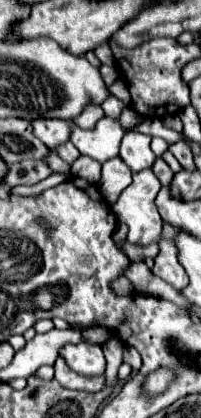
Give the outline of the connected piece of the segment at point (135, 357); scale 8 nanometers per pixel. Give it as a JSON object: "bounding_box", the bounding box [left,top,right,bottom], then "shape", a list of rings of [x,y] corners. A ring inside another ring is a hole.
{"bounding_box":[123,346,142,371],"shape":[[[124,346],[123,349],[123,360],[124,363],[129,364],[133,371],[138,371],[140,367],[142,366],[142,359],[140,357],[140,354],[134,347],[130,346]]]}

